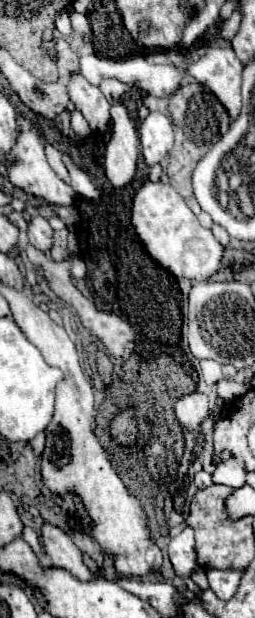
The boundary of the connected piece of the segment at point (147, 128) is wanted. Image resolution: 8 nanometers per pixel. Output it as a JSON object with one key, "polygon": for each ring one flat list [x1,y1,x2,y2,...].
{"polygon":[[148,113,140,125,140,143,146,165,162,163,172,149,172,121,164,113]]}

